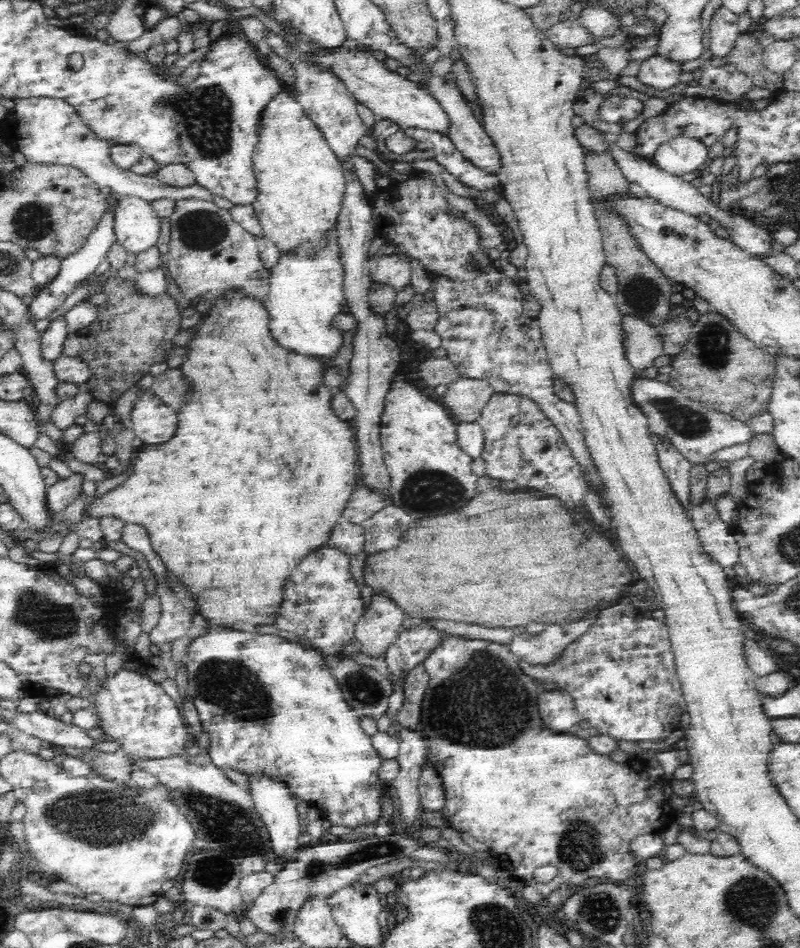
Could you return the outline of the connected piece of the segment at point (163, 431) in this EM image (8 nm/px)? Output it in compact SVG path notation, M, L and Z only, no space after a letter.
M142 390L131 410L131 425L135 436L144 445L166 442L177 428L176 409L166 405L156 393Z

